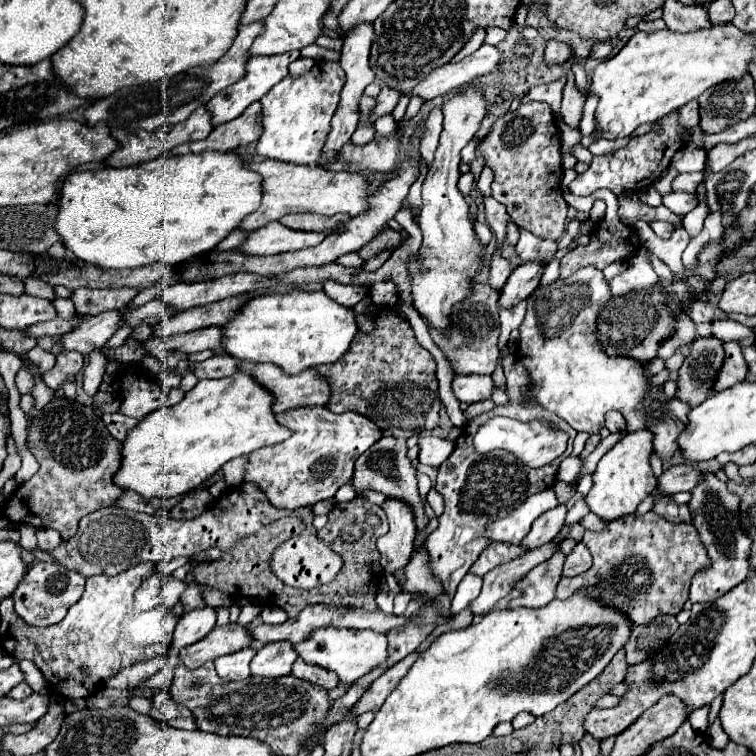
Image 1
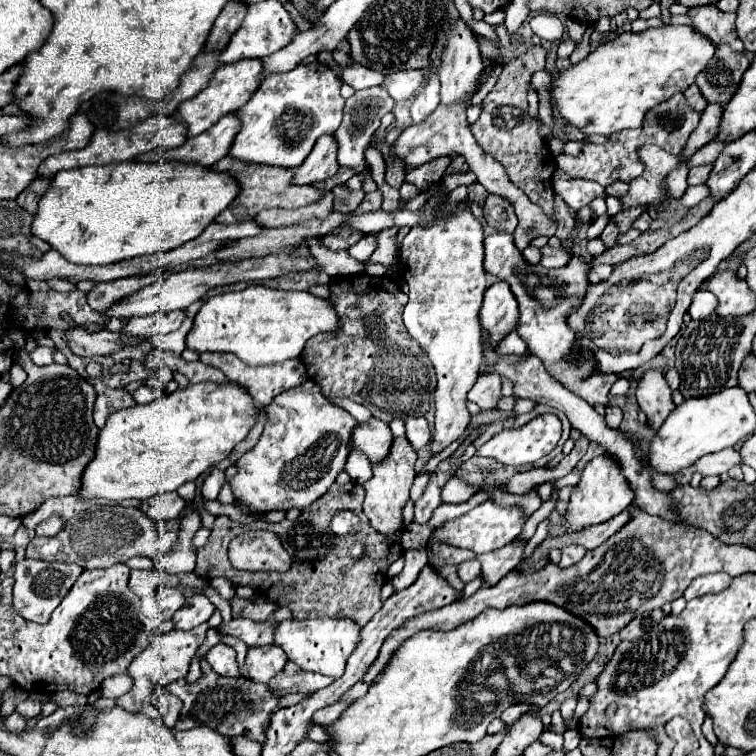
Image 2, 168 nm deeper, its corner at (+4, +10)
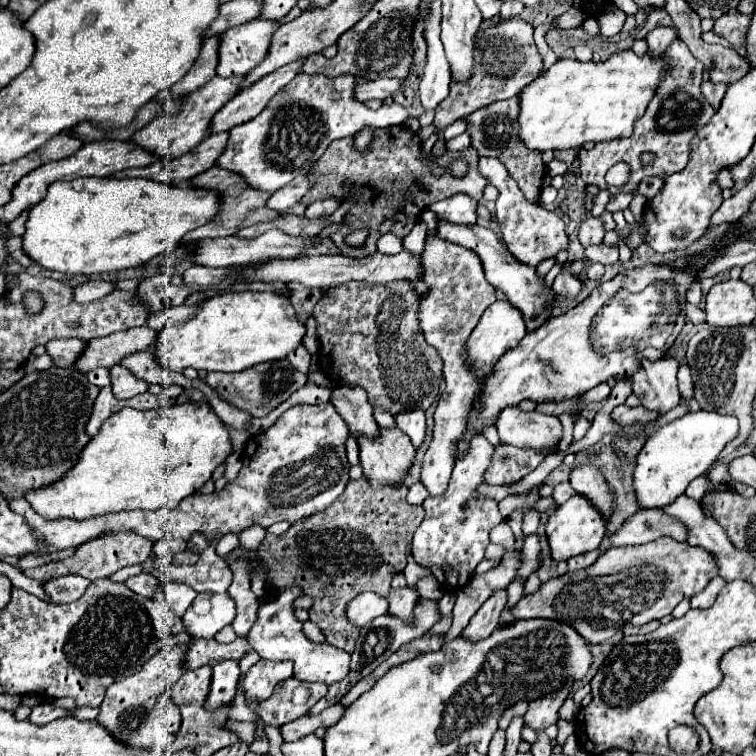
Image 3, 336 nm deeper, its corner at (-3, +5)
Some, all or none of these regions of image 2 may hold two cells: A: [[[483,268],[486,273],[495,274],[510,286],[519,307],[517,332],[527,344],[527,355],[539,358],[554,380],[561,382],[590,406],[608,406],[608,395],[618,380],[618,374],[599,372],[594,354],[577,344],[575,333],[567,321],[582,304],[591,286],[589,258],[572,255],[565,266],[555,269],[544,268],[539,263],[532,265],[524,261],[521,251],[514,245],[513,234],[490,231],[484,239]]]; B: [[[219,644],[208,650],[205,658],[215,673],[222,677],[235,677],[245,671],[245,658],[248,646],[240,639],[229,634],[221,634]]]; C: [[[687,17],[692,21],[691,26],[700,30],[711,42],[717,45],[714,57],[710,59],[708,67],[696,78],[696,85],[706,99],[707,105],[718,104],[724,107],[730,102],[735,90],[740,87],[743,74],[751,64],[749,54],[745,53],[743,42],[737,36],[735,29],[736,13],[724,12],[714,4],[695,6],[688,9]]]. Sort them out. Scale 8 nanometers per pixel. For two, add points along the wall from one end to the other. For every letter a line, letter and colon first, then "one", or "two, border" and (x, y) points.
A: one
B: two, border (220, 642), (229, 644), (235, 650), (235, 660), (242, 671)
C: two, border (717, 45), (725, 43), (734, 51), (744, 53)

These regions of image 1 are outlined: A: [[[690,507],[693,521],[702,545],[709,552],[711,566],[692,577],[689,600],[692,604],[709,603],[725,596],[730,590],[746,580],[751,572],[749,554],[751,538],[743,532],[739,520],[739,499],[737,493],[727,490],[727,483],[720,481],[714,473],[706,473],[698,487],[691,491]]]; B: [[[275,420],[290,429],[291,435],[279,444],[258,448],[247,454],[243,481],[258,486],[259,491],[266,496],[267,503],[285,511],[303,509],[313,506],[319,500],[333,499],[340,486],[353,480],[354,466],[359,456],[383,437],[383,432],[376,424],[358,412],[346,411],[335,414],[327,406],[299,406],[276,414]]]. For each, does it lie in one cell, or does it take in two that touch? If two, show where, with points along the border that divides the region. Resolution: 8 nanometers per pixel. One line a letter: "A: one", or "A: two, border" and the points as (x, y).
A: one
B: one

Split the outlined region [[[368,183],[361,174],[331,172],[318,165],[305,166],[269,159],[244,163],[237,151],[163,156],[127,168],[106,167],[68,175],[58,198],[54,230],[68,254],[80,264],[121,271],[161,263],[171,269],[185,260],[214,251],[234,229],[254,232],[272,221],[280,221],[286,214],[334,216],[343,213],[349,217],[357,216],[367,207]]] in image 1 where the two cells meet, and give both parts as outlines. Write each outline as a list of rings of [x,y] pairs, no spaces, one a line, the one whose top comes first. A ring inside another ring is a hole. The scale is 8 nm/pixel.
[[[206,151],[200,153],[191,153],[180,156],[158,157],[148,162],[143,162],[137,166],[127,166],[127,168],[100,168],[100,170],[85,170],[85,172],[76,172],[68,175],[61,188],[61,197],[57,204],[58,211],[54,219],[54,230],[59,236],[61,244],[66,246],[66,251],[75,257],[76,262],[80,264],[94,264],[110,271],[121,271],[125,269],[133,270],[142,268],[142,266],[151,266],[152,264],[161,263],[169,265],[169,268],[181,265],[185,260],[199,257],[207,252],[214,251],[221,240],[229,236],[230,232],[237,229],[239,221],[245,216],[254,212],[261,203],[262,198],[262,177],[256,172],[248,171],[243,160],[237,151],[220,153],[216,151]]]
[[[269,159],[262,162],[247,162],[244,165],[248,171],[256,172],[262,177],[262,198],[259,207],[239,221],[239,231],[254,232],[272,221],[280,221],[286,214],[315,213],[321,216],[334,216],[343,213],[351,217],[357,216],[367,207],[369,182],[361,174],[347,171],[331,172],[318,165],[305,166]]]

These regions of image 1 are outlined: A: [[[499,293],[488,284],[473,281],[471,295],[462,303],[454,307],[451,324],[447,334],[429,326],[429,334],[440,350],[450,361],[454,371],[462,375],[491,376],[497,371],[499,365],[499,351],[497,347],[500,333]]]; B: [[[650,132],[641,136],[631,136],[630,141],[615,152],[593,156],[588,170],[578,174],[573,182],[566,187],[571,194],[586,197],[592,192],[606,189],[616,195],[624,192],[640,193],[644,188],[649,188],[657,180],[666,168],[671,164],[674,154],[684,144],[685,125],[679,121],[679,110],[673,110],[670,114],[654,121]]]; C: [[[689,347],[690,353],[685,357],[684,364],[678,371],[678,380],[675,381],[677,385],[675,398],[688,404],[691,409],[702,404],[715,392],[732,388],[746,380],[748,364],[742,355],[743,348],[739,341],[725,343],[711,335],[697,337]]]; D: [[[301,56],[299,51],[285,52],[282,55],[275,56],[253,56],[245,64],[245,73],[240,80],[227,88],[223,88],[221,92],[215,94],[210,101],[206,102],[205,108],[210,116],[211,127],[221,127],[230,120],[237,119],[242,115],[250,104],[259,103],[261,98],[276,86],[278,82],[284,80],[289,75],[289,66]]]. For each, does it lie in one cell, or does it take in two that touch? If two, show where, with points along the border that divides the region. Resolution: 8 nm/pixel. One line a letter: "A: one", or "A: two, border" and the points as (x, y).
A: one
B: one
C: two, border (725, 343), (724, 362), (713, 385), (715, 391)
D: one

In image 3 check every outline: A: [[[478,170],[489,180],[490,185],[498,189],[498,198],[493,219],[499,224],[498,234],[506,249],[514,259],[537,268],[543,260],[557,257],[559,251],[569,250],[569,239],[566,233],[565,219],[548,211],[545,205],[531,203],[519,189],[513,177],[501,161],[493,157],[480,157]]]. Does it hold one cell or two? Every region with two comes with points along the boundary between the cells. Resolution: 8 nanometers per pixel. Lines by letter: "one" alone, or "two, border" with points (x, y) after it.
A: one

